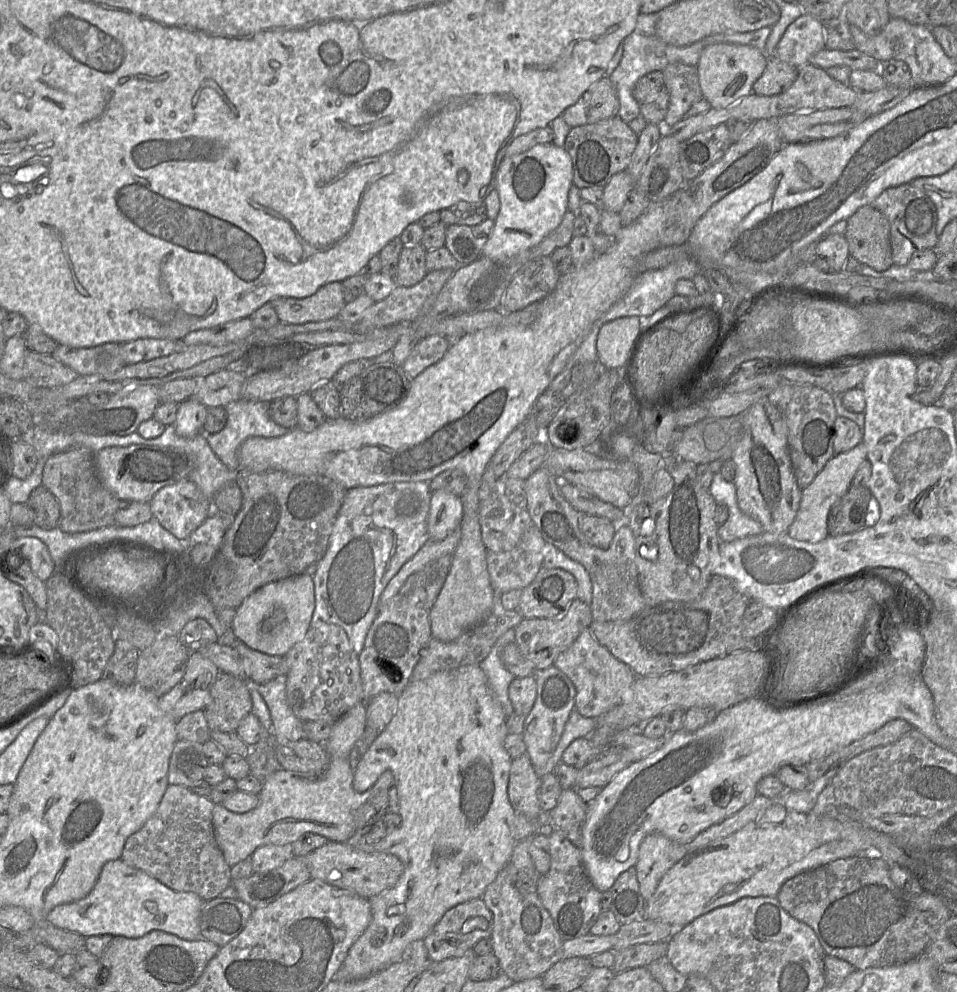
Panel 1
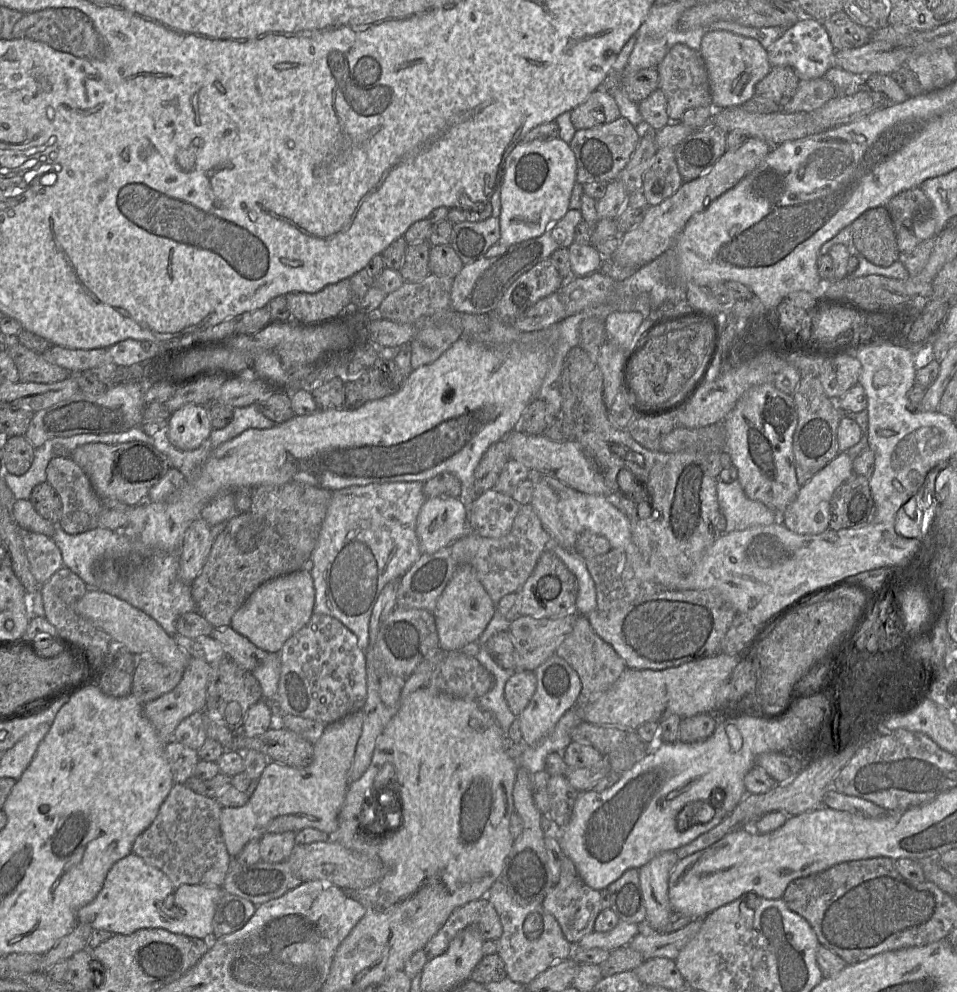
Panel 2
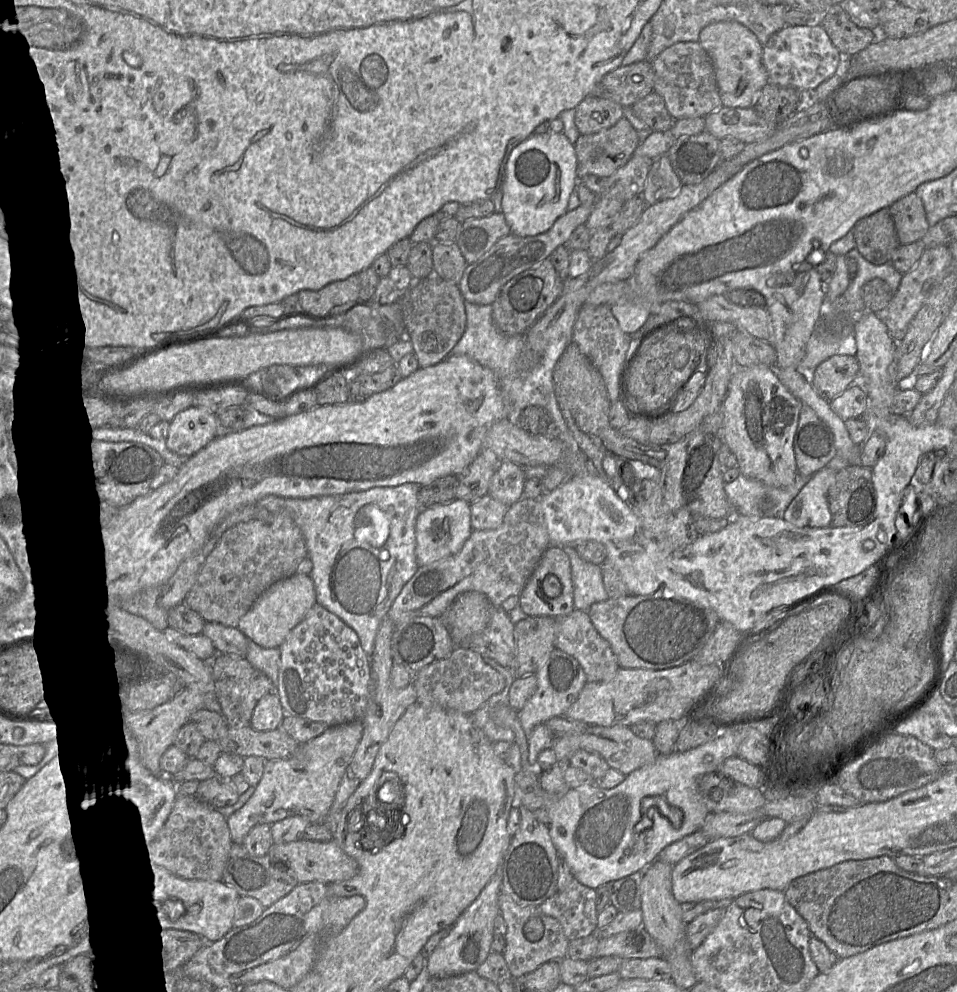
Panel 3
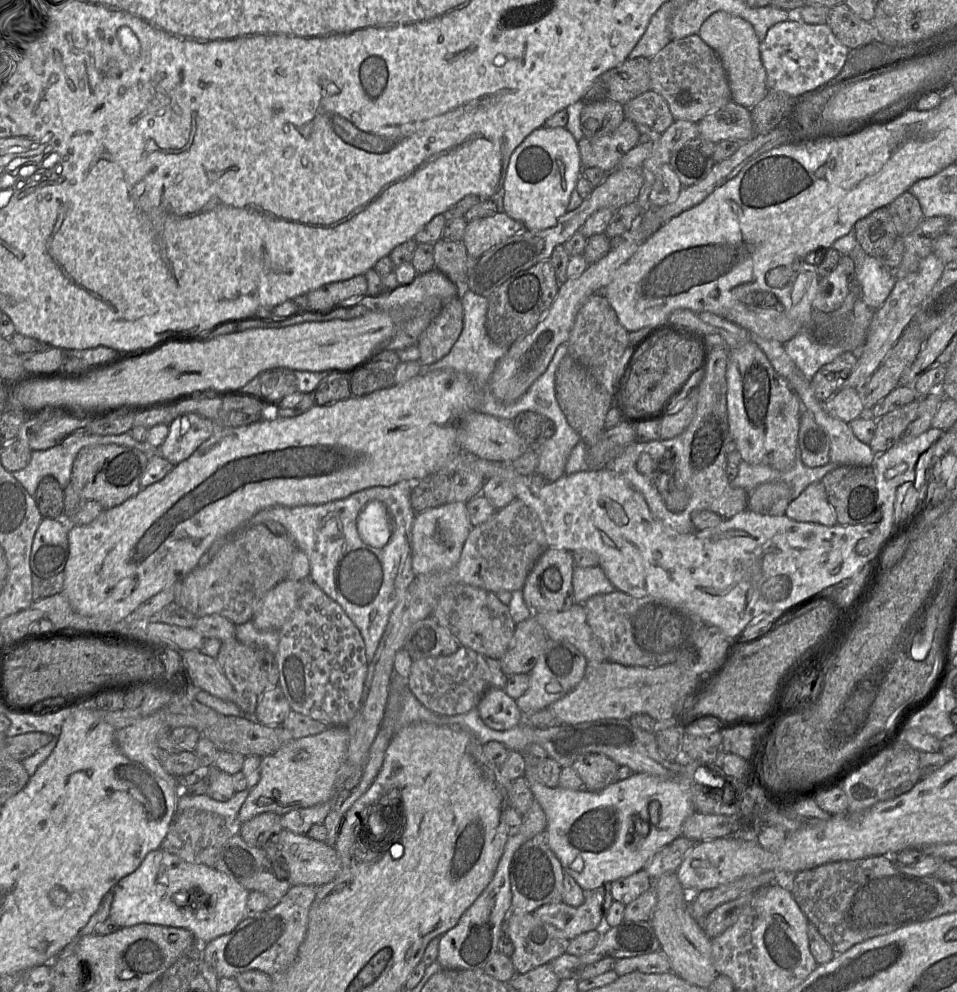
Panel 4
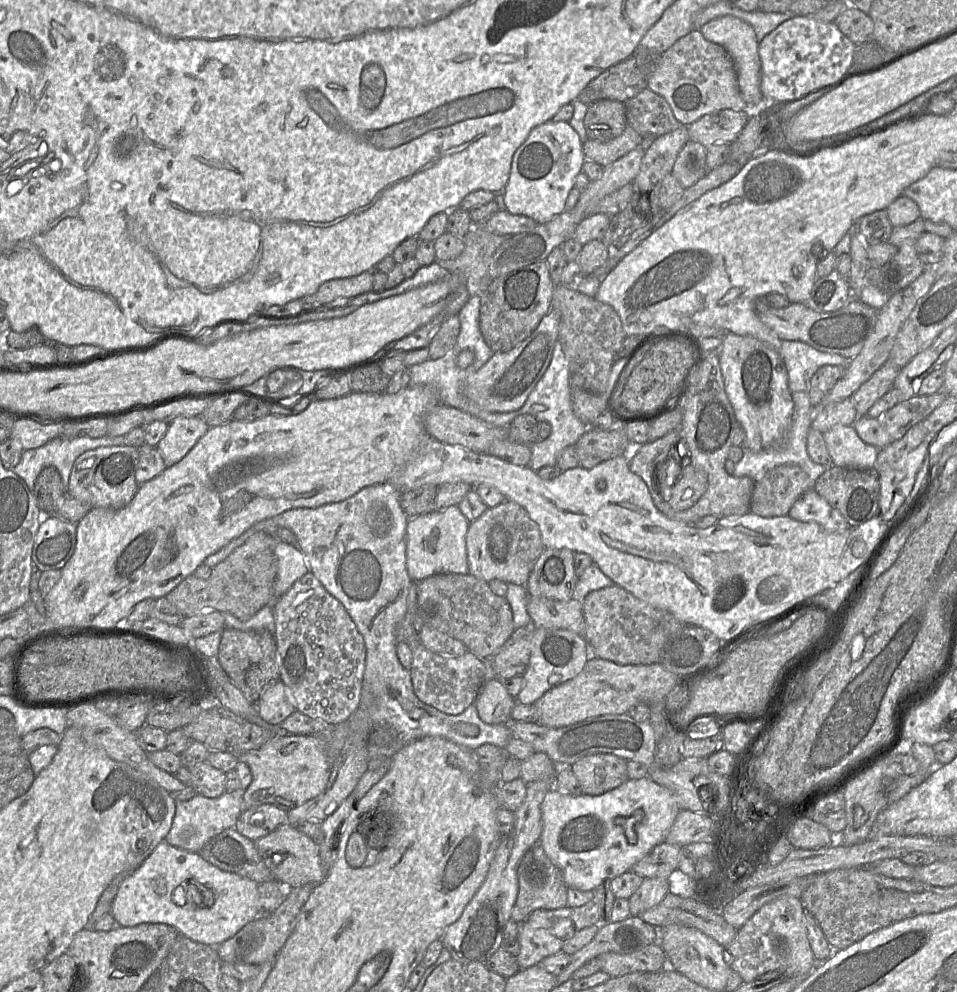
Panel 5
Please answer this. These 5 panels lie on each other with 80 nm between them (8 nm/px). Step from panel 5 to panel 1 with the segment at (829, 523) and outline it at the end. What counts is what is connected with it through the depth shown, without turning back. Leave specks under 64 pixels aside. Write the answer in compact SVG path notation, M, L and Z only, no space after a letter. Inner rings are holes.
M860 442L851 450L835 454L817 474L814 480L802 490L800 506L788 529L788 535L798 541L818 543L828 537L828 515L833 505L848 491L853 478L867 459L867 448Z

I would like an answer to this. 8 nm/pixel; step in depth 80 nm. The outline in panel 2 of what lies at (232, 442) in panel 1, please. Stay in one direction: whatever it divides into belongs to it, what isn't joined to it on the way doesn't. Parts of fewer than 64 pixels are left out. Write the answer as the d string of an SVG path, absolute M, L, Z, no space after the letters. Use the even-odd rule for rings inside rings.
M256 403L245 407L235 407L231 422L223 428L213 429L207 442L212 448L215 448L247 429L269 429L275 425L274 421L261 413Z

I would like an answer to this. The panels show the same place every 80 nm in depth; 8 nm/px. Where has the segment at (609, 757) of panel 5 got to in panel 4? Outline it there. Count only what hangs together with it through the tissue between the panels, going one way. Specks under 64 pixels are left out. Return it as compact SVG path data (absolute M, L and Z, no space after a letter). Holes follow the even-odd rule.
M603 754L581 755L571 767L588 791L600 791L617 781L619 765Z

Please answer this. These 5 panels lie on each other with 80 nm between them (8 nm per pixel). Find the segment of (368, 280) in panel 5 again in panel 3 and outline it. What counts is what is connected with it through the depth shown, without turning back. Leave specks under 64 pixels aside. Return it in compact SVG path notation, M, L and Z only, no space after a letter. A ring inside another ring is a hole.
M358 274L327 284L318 291L301 290L297 293L301 310L325 316L341 306L355 305L359 301Z

